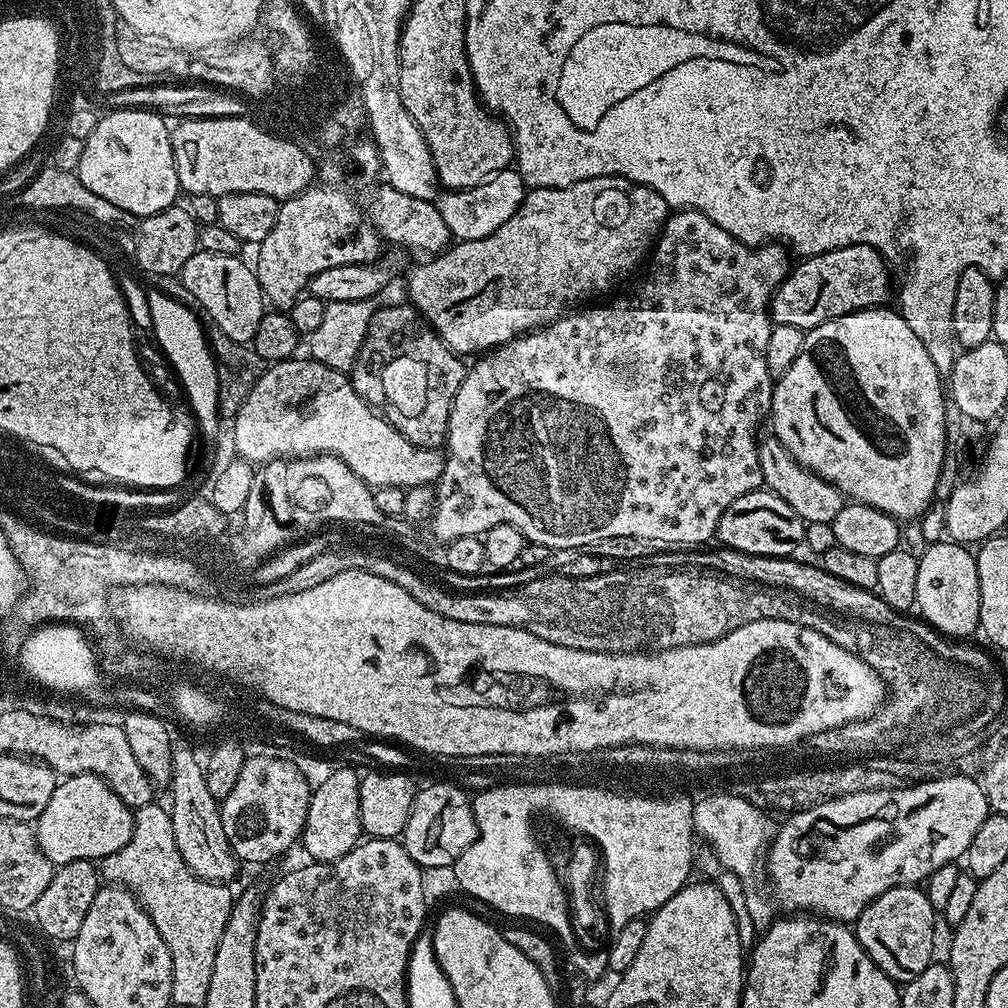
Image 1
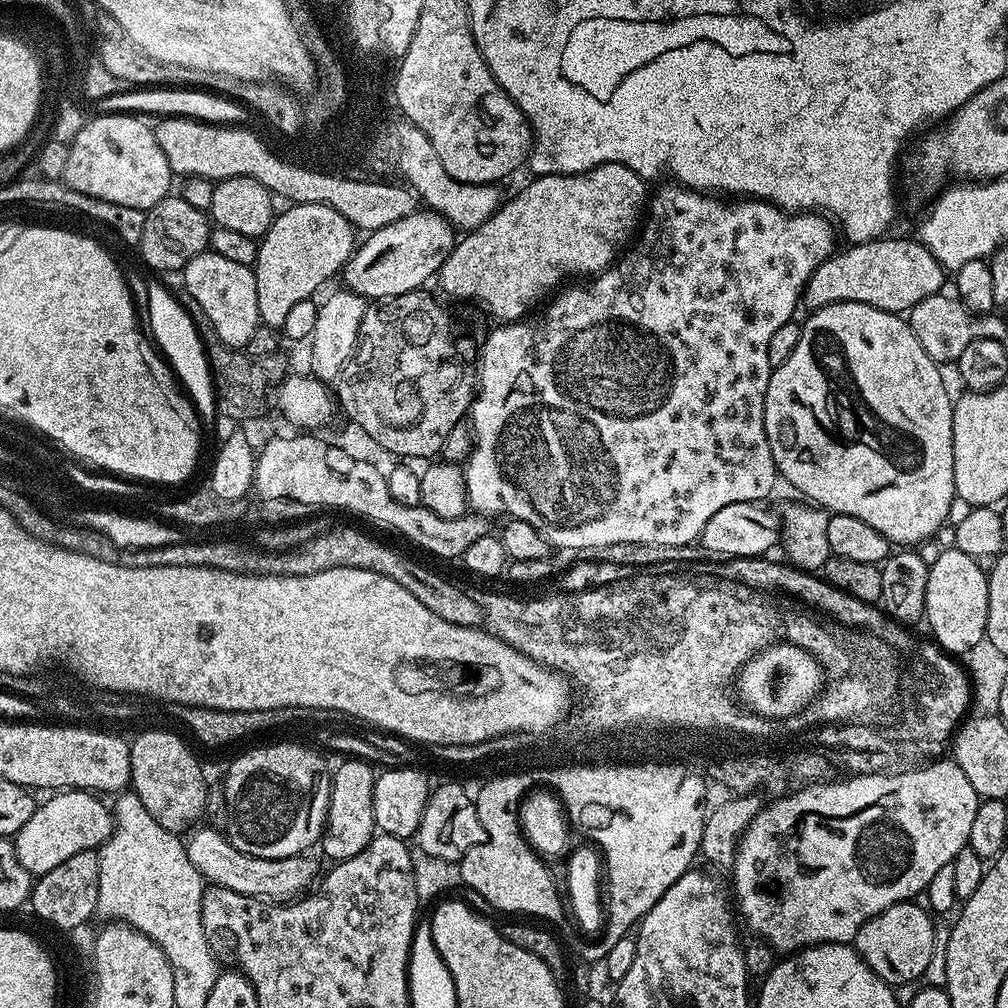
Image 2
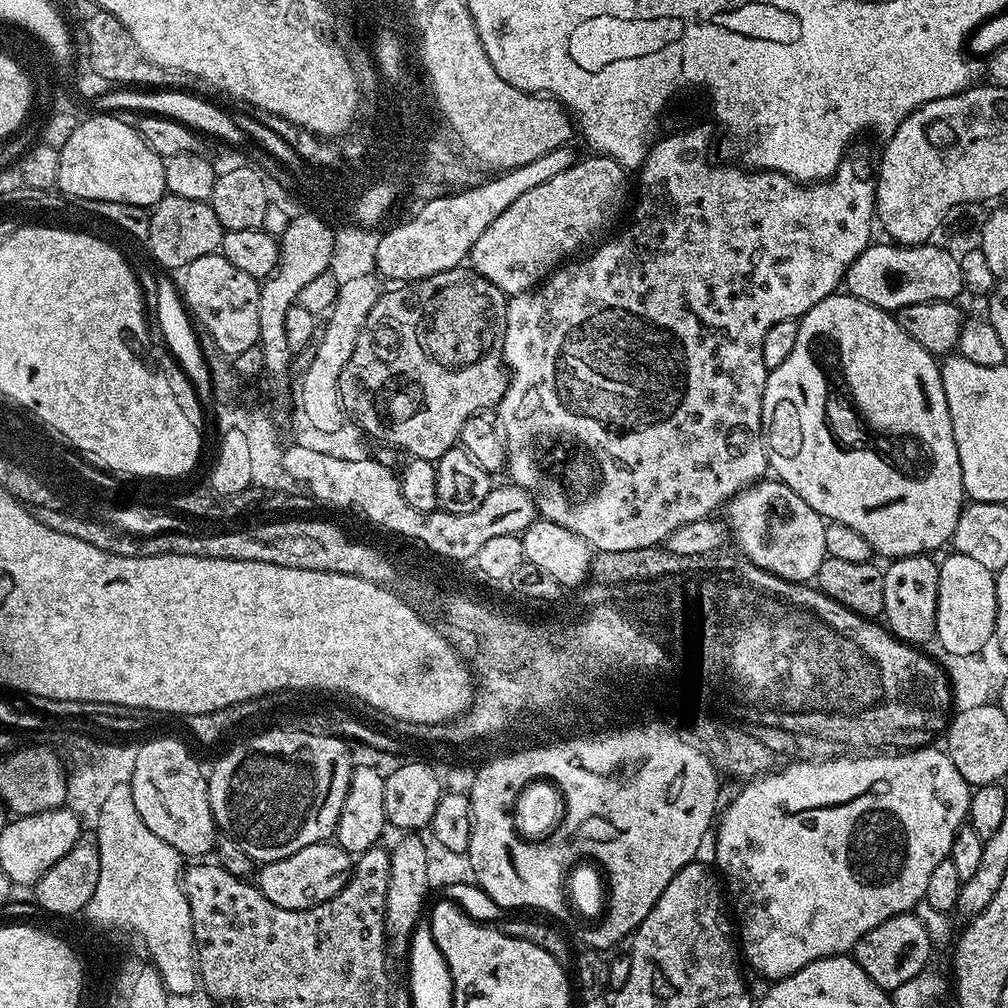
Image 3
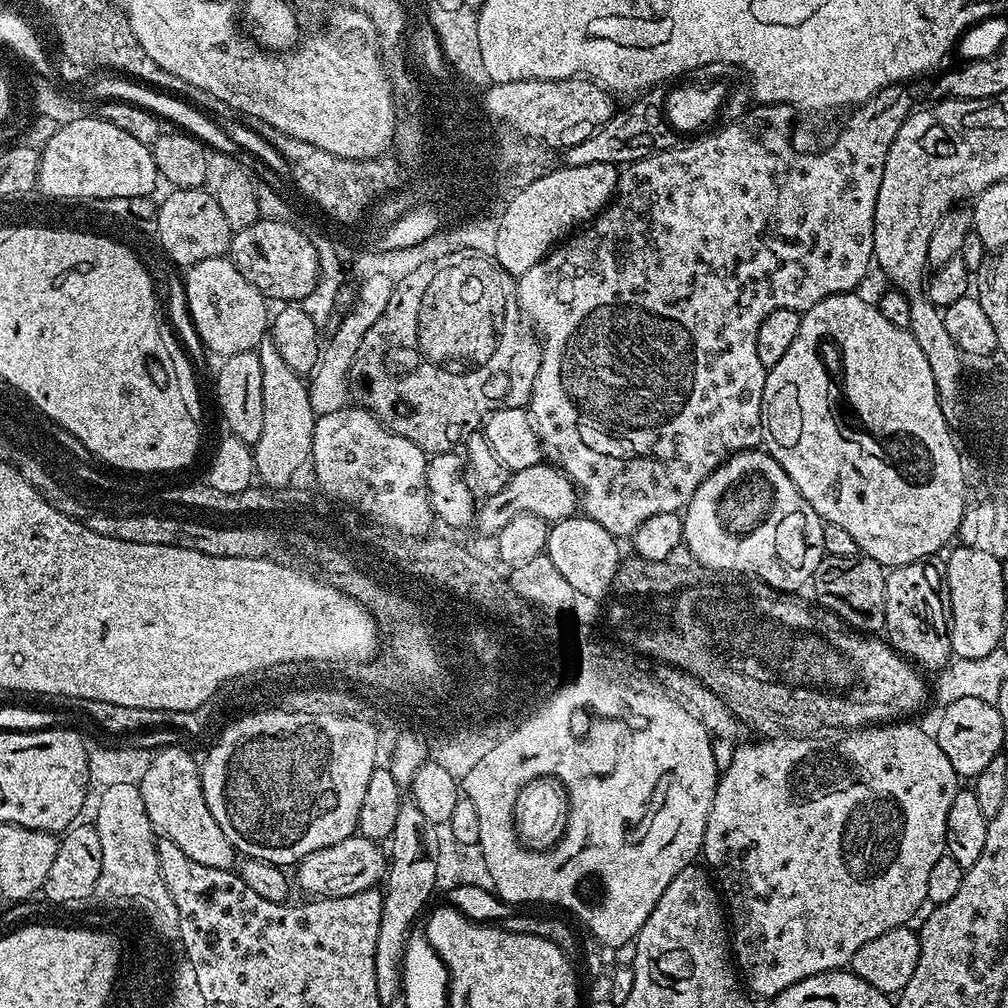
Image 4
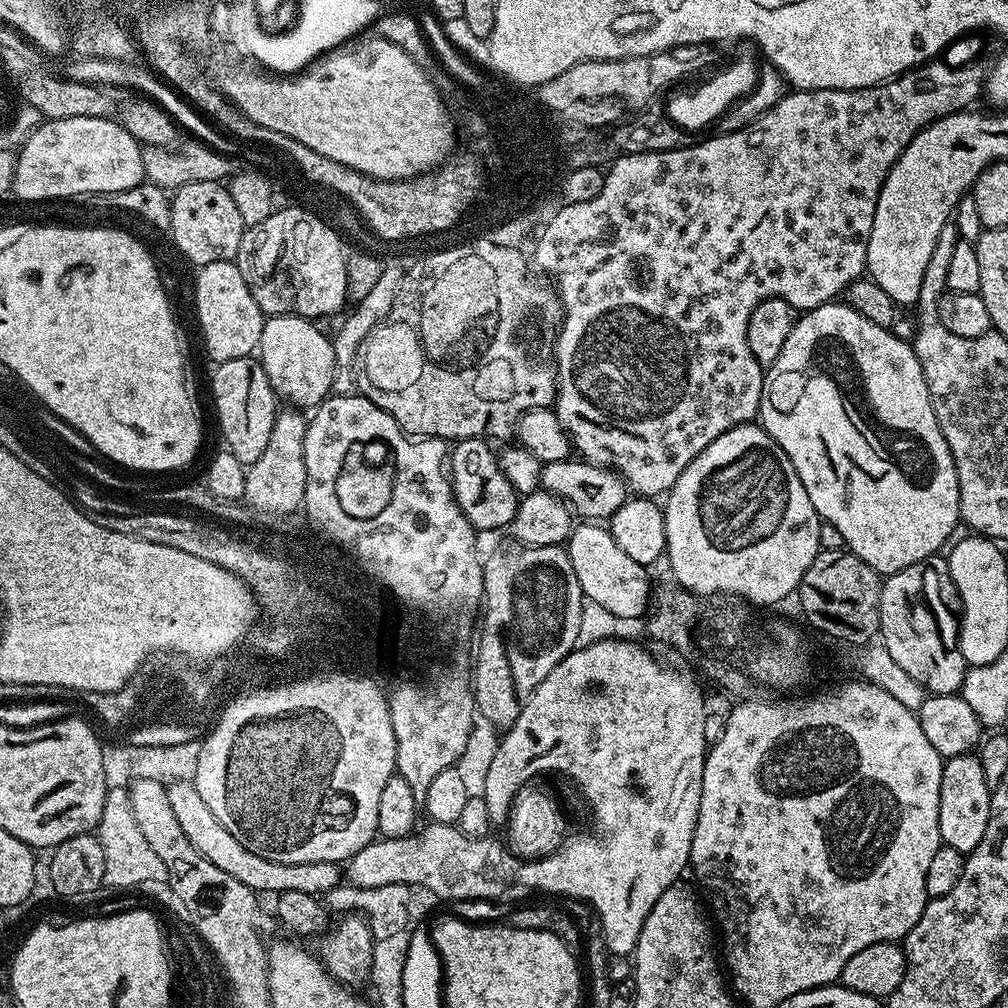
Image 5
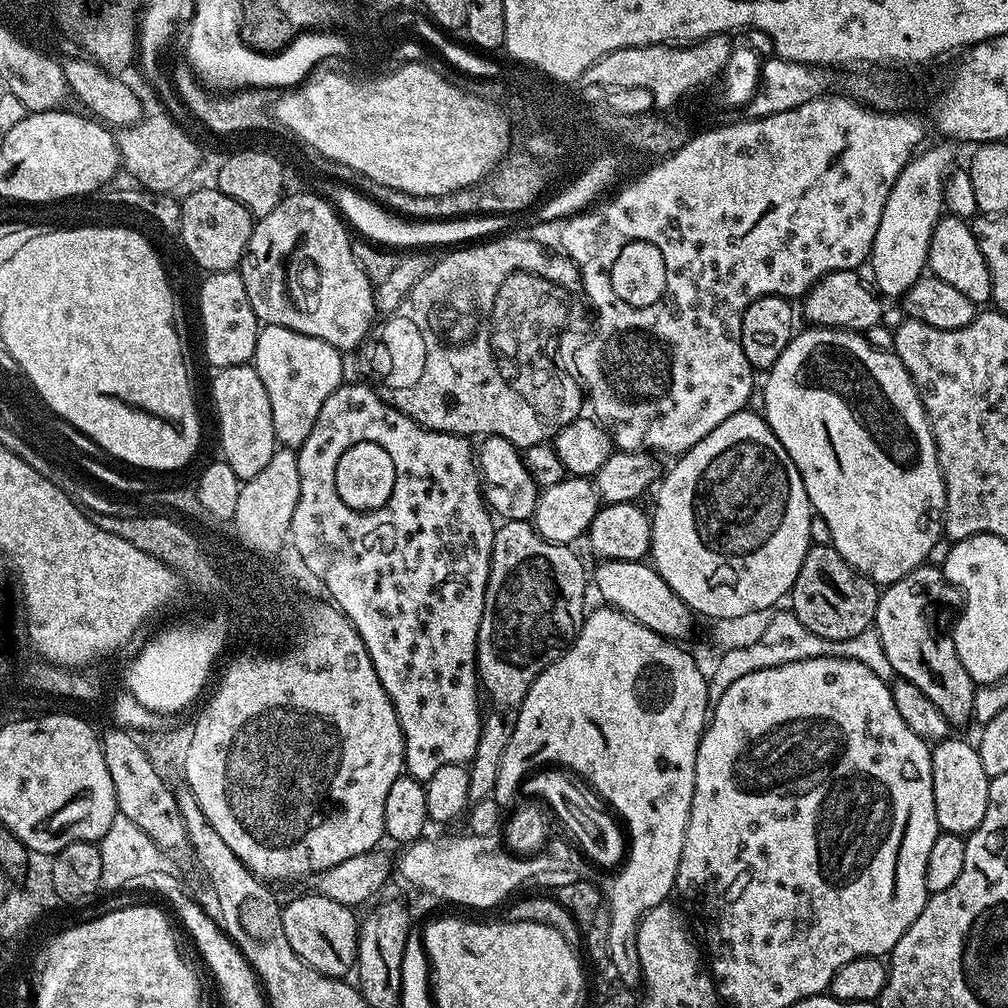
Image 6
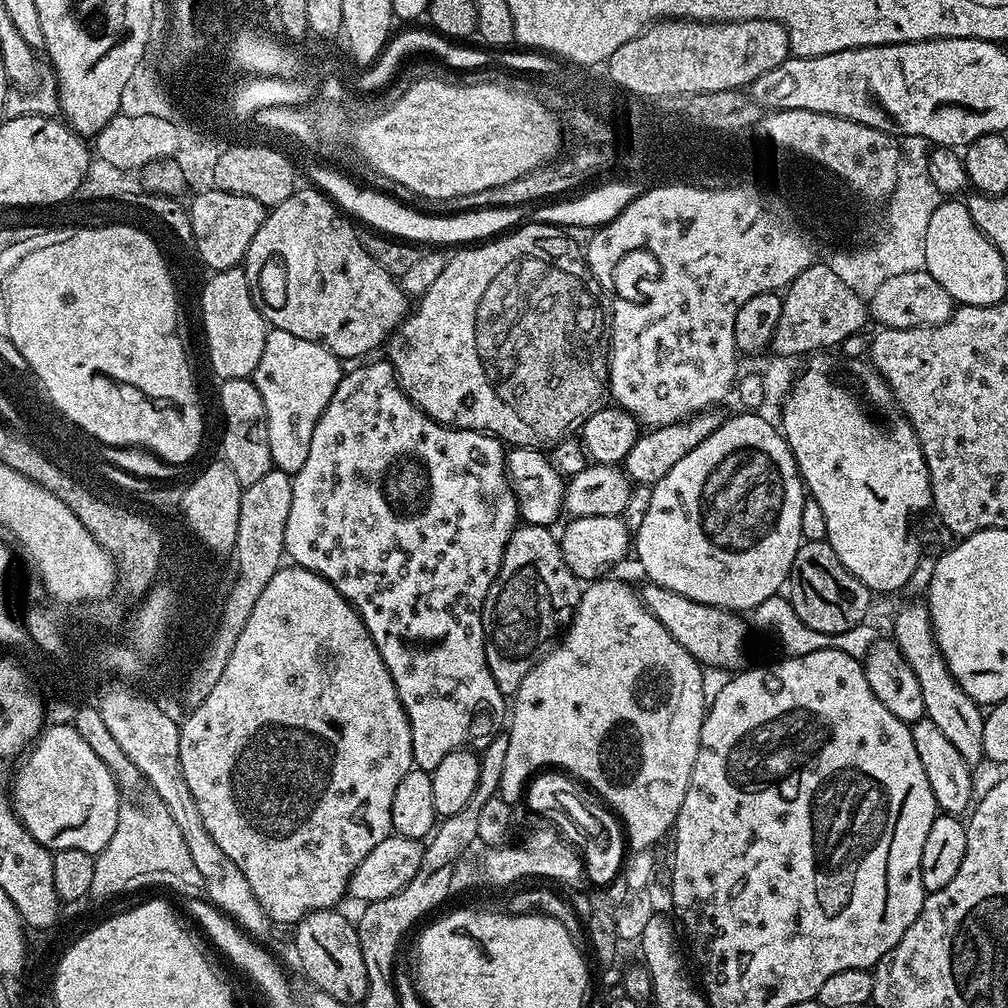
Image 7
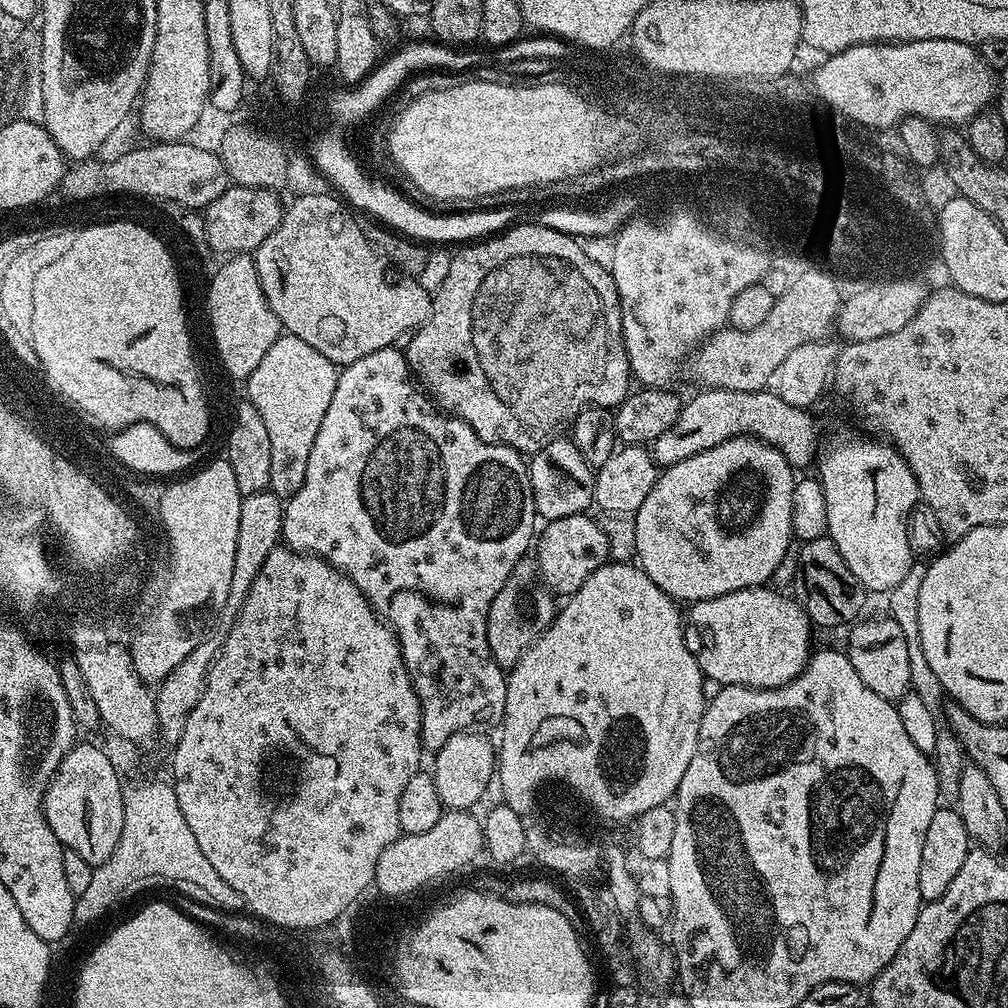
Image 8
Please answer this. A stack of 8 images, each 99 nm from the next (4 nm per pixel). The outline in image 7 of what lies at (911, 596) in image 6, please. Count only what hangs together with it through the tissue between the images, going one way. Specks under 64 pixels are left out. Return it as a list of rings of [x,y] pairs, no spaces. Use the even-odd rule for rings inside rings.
[[[904,603],[908,604],[902,605],[892,620],[890,636],[906,658],[910,670],[914,670],[914,678],[918,678],[918,686],[922,686],[924,715],[927,720],[934,722],[934,726],[938,726],[938,730],[942,730],[942,734],[946,734],[946,739],[957,748],[962,758],[968,760],[969,765],[976,766],[979,760],[985,759],[982,742],[985,713],[981,705],[976,704],[974,698],[970,698],[970,694],[962,690],[962,686],[958,686],[954,674],[950,674],[940,648],[936,644],[936,636],[932,633],[932,619],[928,613],[927,603]]]

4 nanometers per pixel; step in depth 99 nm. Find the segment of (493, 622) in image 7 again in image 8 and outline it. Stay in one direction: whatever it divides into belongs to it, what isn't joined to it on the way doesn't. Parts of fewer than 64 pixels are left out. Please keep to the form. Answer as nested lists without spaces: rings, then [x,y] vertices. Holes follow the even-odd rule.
[[[531,559],[520,560],[514,566],[510,578],[506,578],[506,586],[494,594],[494,602],[490,602],[488,621],[486,622],[486,638],[490,642],[490,654],[501,668],[511,668],[522,658],[528,647],[535,644],[545,630],[556,619],[558,604],[555,604],[553,593],[544,587],[544,581]]]

